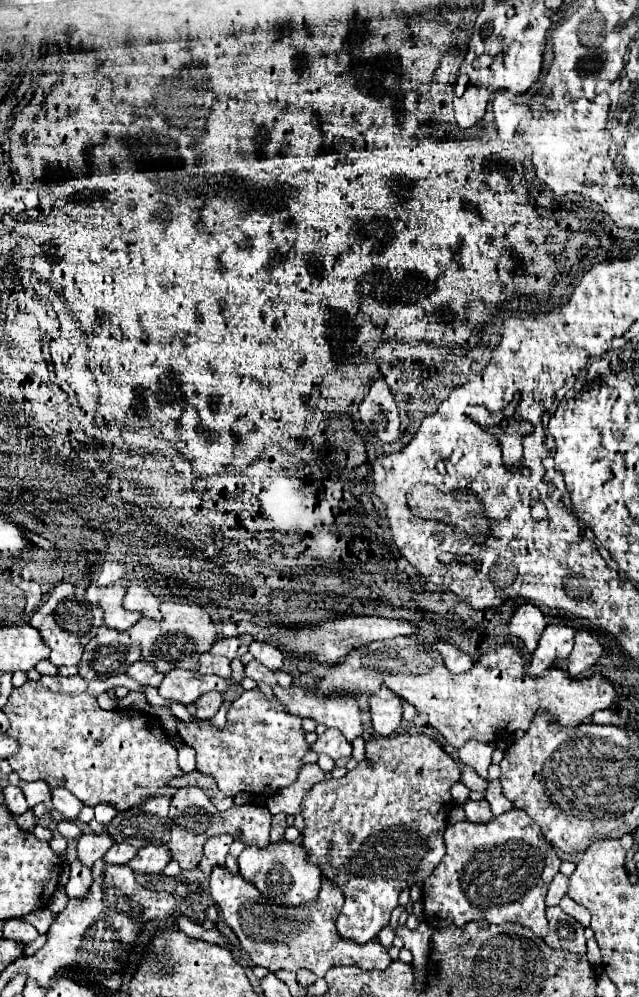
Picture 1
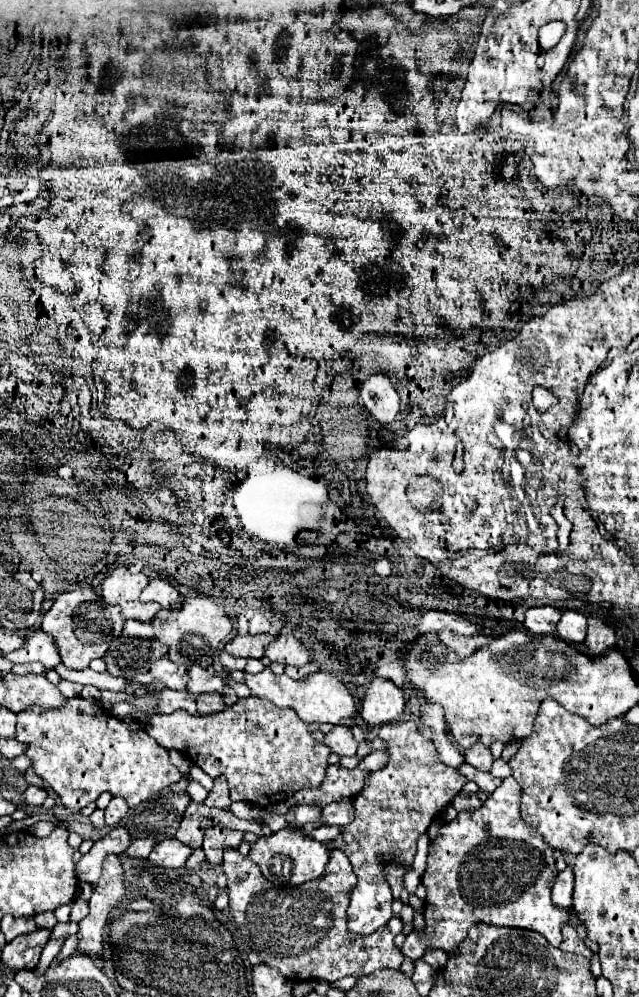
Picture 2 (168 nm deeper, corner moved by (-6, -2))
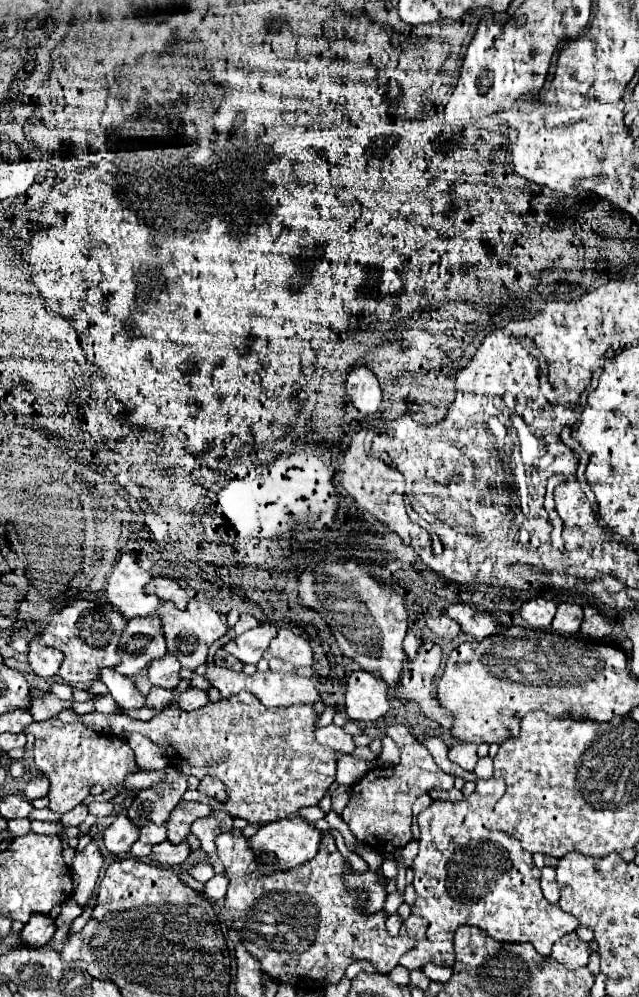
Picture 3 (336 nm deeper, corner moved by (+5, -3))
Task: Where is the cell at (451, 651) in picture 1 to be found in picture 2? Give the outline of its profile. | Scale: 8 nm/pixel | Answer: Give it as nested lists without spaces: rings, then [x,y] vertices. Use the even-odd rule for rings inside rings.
[[[443,630],[439,634],[440,642],[443,642],[447,648],[455,650],[459,656],[469,656],[477,650],[477,644],[475,644],[475,638],[469,638],[469,636],[459,636],[451,630]]]

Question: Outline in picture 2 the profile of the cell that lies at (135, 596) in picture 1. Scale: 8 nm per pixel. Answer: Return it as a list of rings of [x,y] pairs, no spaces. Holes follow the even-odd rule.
[[[159,578],[149,582],[149,586],[141,592],[141,600],[157,602],[161,608],[171,608],[171,610],[179,610],[179,606],[183,606],[183,596],[179,594],[179,590],[167,580]]]

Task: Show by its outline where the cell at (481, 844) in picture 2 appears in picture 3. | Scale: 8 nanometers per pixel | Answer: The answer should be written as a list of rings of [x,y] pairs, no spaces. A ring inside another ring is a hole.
[[[478,779],[476,791],[462,799],[460,803],[434,801],[428,809],[418,815],[420,825],[420,853],[412,865],[414,869],[414,889],[416,903],[412,905],[410,917],[402,923],[400,935],[412,937],[416,945],[400,957],[400,965],[408,971],[422,969],[426,963],[452,967],[454,963],[454,933],[460,925],[476,925],[484,929],[496,941],[530,941],[534,949],[548,957],[552,943],[566,933],[576,931],[578,921],[564,913],[558,905],[552,905],[544,899],[540,889],[540,869],[532,861],[532,853],[528,853],[518,839],[504,835],[498,829],[494,805],[506,793],[506,783],[502,779]]]

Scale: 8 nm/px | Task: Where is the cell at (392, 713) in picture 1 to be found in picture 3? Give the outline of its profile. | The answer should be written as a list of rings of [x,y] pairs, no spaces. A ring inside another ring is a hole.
[[[356,671],[348,677],[346,715],[352,721],[376,721],[390,709],[388,685],[366,671]]]

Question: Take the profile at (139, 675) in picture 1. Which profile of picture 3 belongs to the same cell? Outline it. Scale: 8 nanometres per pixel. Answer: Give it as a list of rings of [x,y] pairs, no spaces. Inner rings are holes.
[[[164,655],[148,665],[148,679],[156,687],[174,689],[180,683],[180,663],[174,655]]]

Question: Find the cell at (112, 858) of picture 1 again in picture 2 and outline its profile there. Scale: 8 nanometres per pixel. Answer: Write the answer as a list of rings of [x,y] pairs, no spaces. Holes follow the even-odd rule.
[[[139,838],[139,840],[133,840],[131,842],[131,846],[127,848],[127,856],[129,858],[147,858],[149,854],[151,854],[151,850],[153,850],[153,846],[155,846],[157,842],[153,840],[153,838]]]

